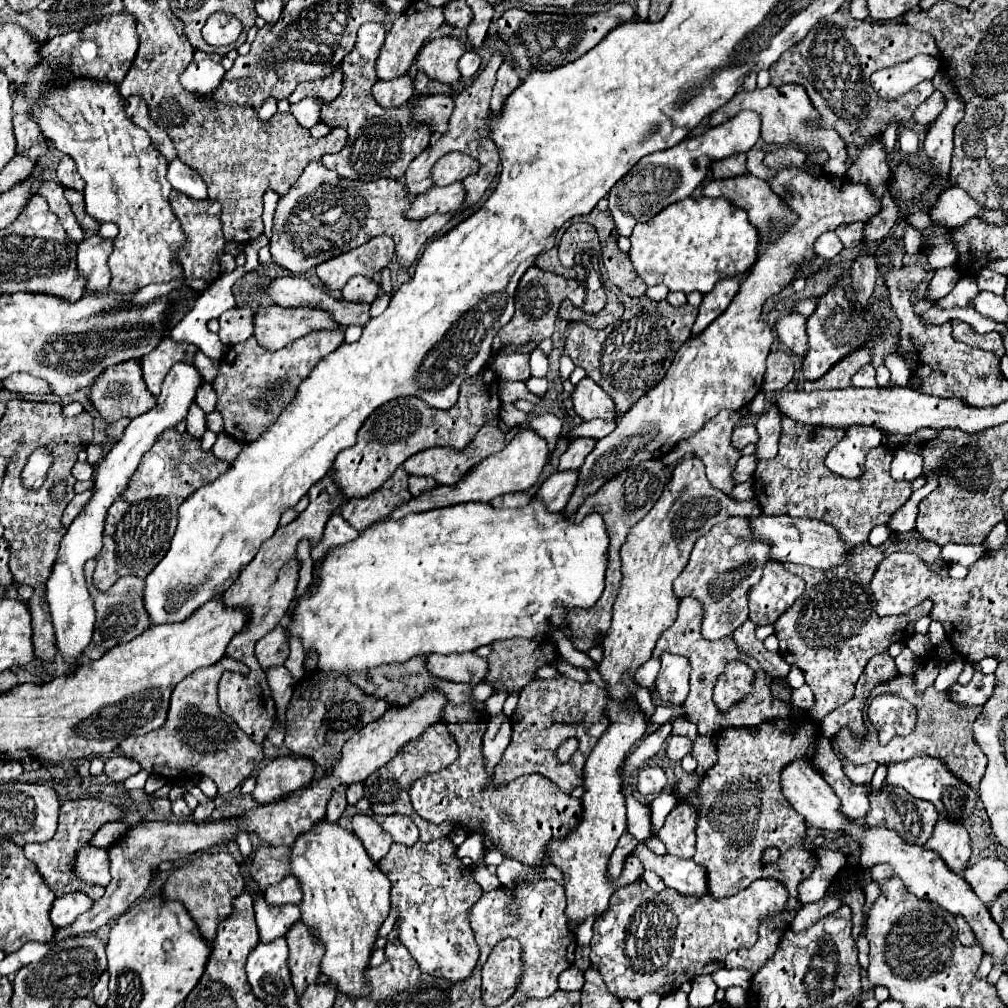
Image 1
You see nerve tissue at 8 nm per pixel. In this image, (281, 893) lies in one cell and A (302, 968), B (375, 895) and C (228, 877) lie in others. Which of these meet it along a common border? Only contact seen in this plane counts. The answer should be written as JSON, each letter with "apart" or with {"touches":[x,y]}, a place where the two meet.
{"A":"apart","B":{"touches":[299,885]},"C":"apart"}

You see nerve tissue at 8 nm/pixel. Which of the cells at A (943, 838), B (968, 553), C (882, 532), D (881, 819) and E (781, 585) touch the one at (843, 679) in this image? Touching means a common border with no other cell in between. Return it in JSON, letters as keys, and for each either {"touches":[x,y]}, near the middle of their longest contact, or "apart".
{"A":"apart","B":{"touches":[942,557]},"C":{"touches":[881,544]},"D":"apart","E":{"touches":[799,596]}}

